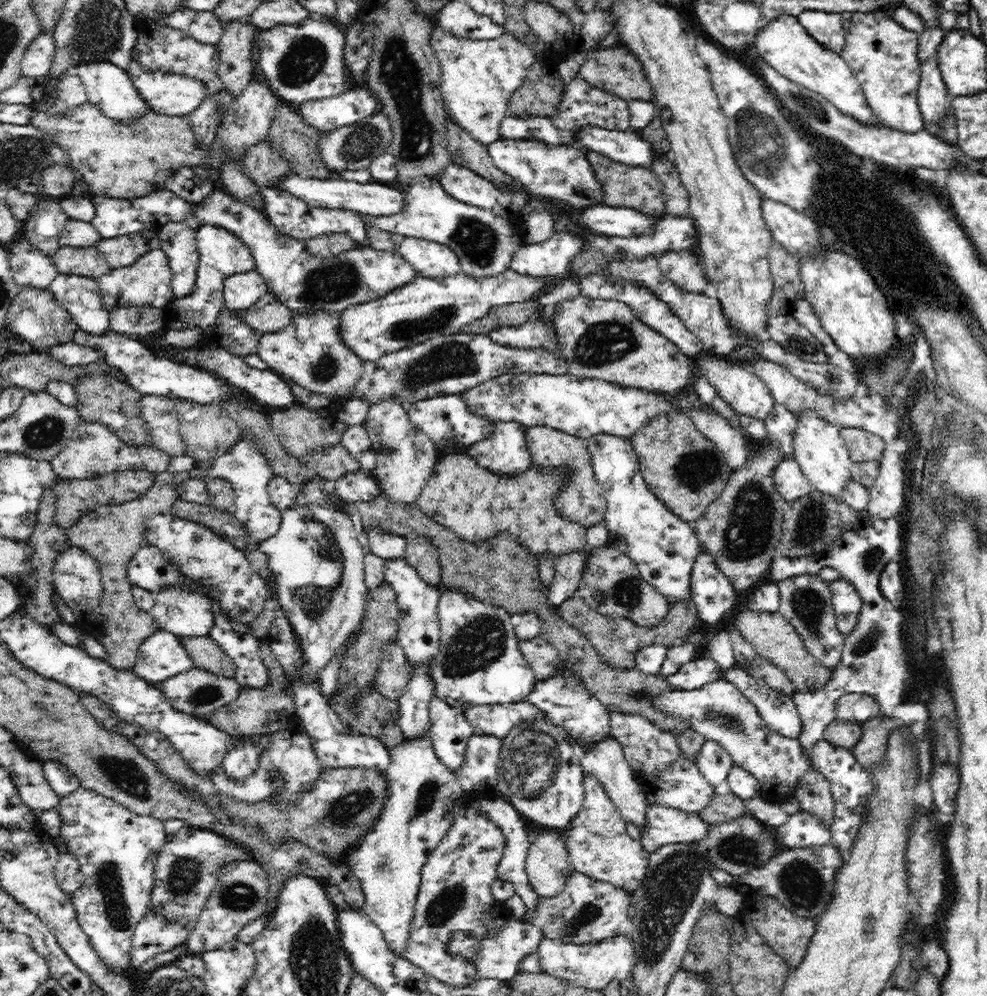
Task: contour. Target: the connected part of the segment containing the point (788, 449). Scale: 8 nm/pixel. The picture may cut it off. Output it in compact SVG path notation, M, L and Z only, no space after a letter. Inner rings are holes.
M775 404L770 416L766 418L767 440L776 441L780 452L792 458L793 432L797 426L797 416L780 404Z

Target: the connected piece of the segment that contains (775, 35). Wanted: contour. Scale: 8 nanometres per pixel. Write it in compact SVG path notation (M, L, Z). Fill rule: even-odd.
M785 13L765 25L755 36L752 51L786 79L824 96L840 113L856 117L856 121L866 125L883 125L869 110L865 94L848 63L839 53L820 44L799 24L798 17Z

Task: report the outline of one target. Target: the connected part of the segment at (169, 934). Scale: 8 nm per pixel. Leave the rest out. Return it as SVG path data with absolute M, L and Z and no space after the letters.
M149 911L137 924L132 937L130 962L140 969L146 960L160 953L171 951L186 944L191 930L176 923L165 922L160 916Z

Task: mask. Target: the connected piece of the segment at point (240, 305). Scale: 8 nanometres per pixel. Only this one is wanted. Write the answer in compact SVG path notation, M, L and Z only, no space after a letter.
M256 270L235 274L224 280L225 308L233 311L245 311L268 293L267 281Z

